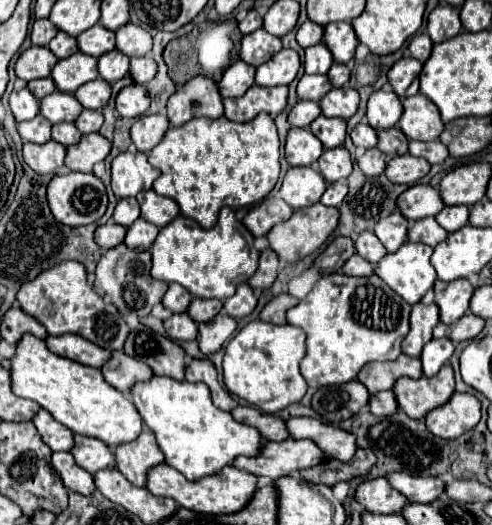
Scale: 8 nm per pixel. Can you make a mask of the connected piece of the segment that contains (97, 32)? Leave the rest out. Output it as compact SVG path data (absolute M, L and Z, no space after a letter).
M100 24L84 30L76 40L78 40L80 52L90 54L90 56L94 56L94 58L100 58L102 54L114 50L114 46L116 46L116 44L114 44L114 32L102 28Z

